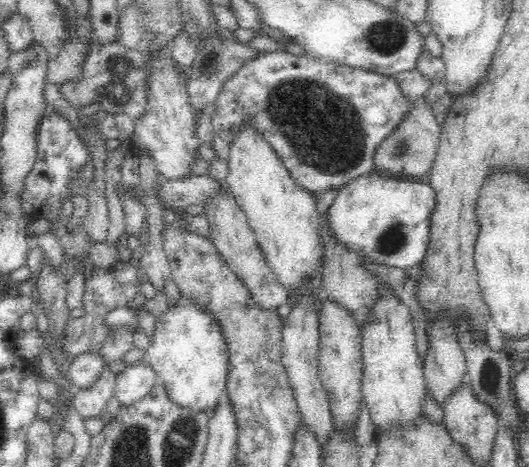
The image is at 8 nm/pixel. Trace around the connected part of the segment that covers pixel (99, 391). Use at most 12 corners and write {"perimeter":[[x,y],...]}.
{"perimeter":[[104,368],[94,384],[76,390],[83,420],[100,415],[115,394],[115,376]]}

